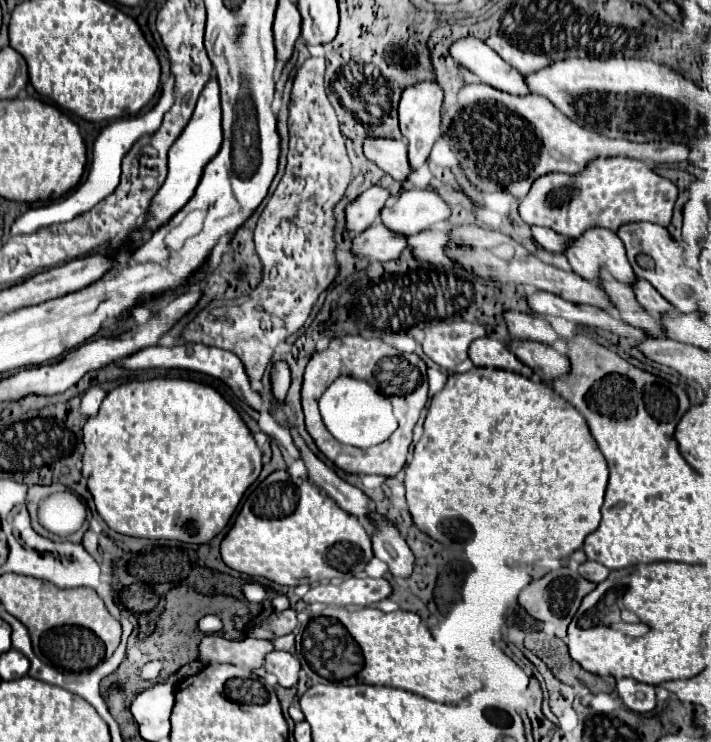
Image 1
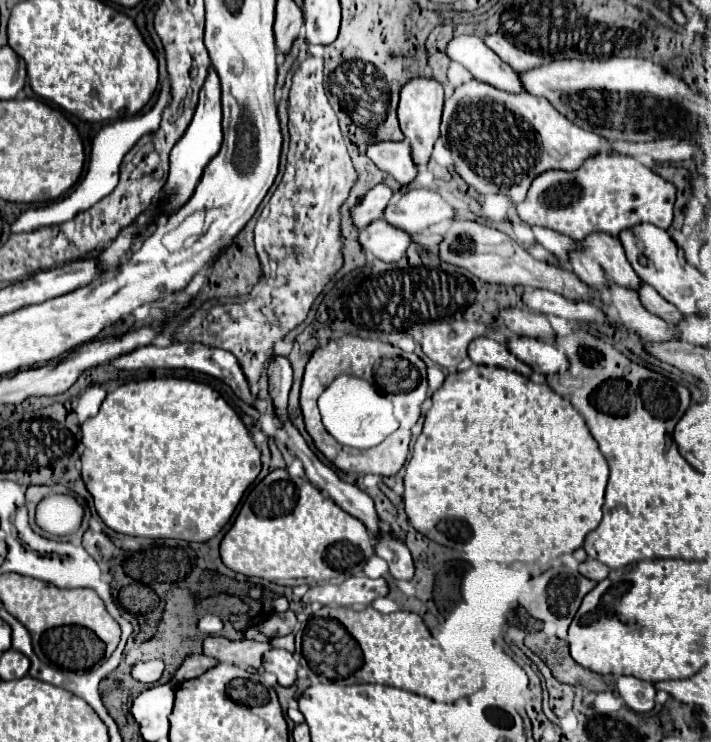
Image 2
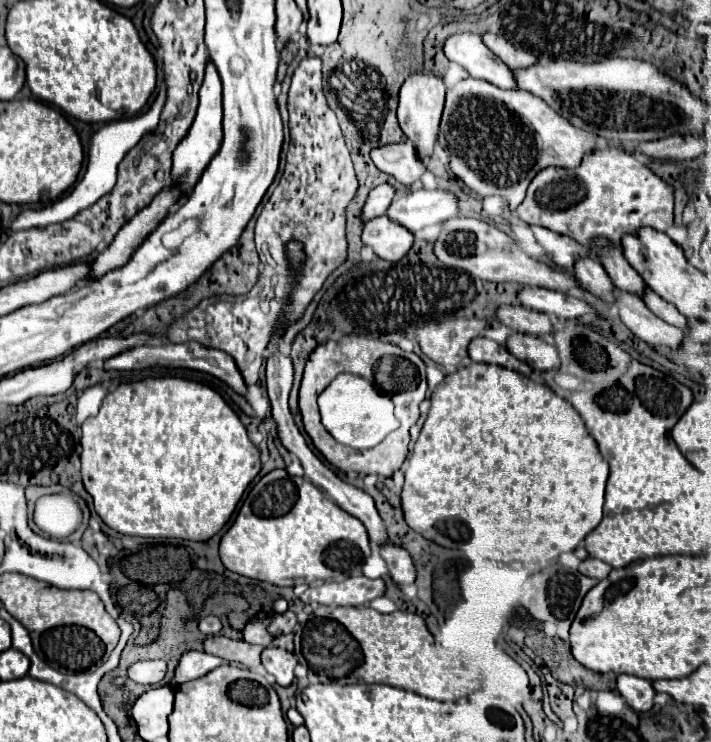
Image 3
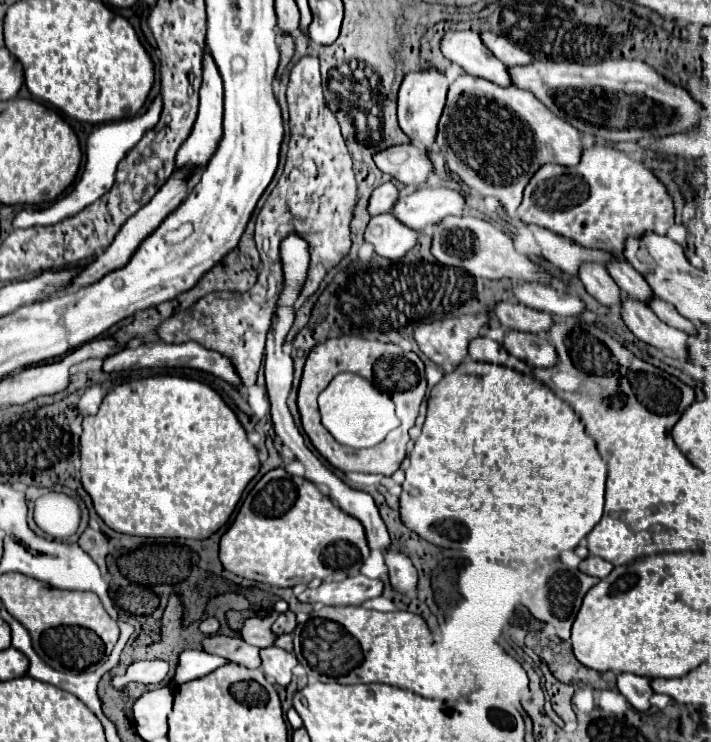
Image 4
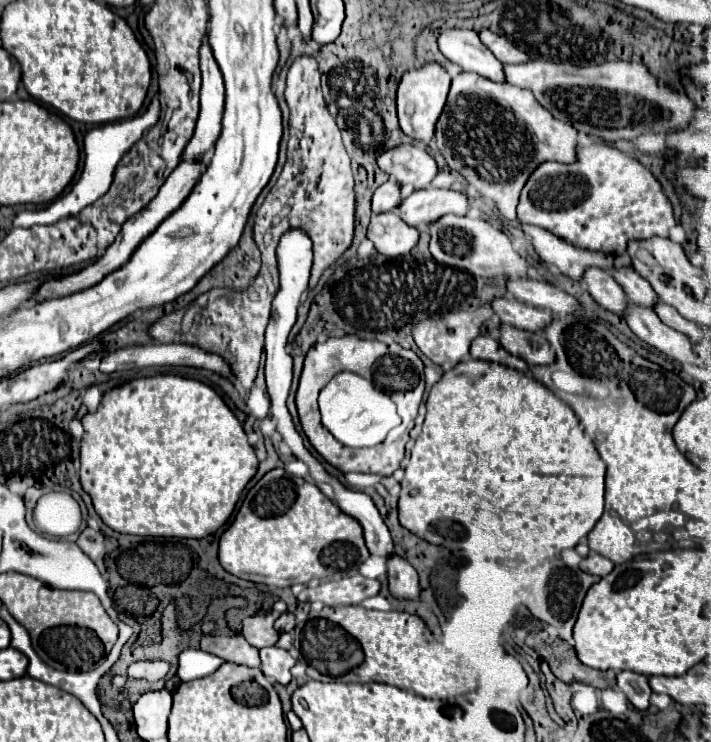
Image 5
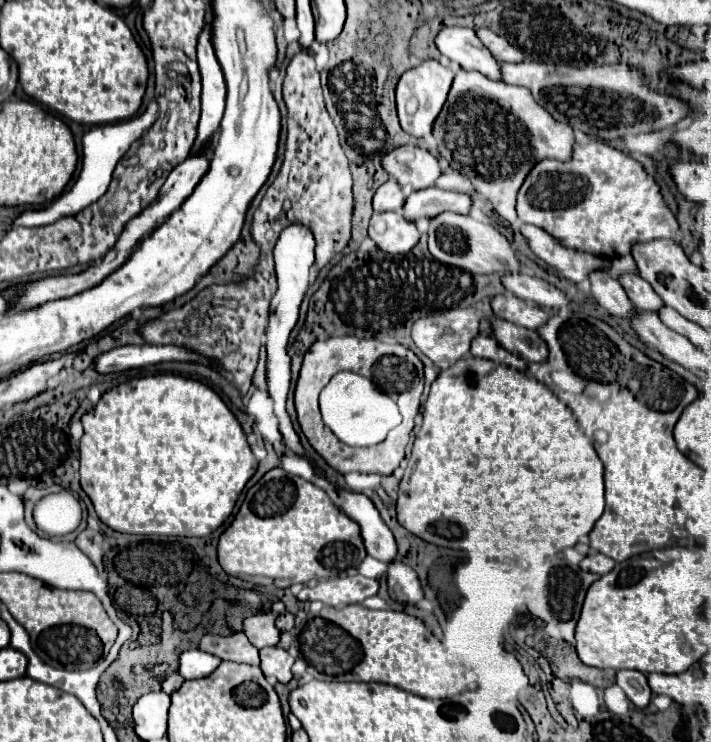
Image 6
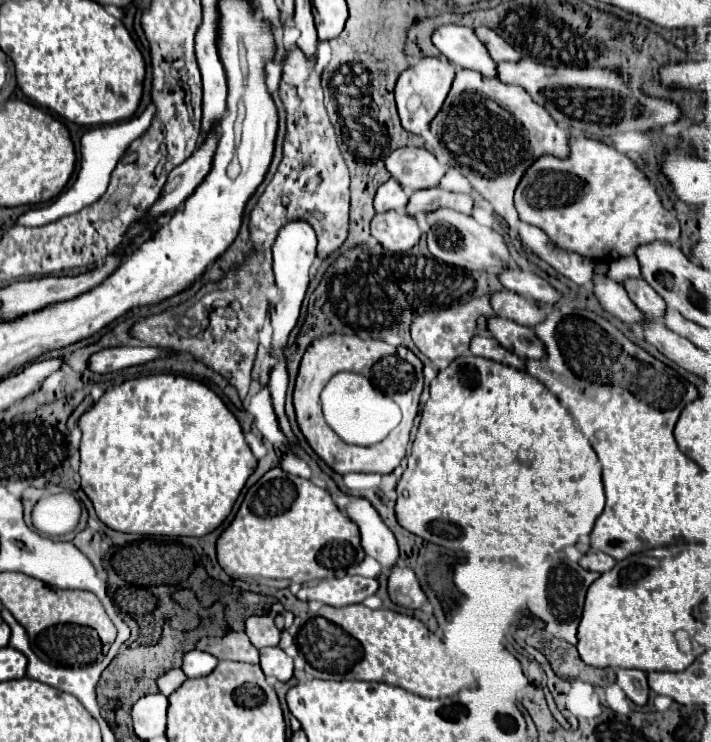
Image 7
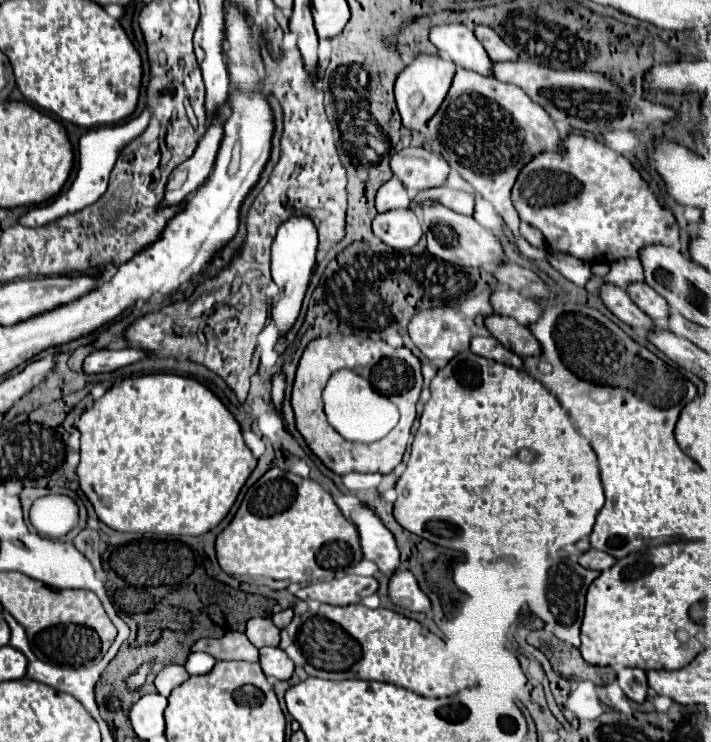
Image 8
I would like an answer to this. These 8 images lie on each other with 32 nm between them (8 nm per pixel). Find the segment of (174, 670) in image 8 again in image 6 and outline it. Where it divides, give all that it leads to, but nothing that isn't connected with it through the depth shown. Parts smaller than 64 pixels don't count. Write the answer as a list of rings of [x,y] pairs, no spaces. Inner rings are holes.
[[[176,670],[176,672],[169,673],[161,678],[161,687],[164,692],[170,695],[180,688],[183,682],[184,678],[182,678],[178,670]]]

